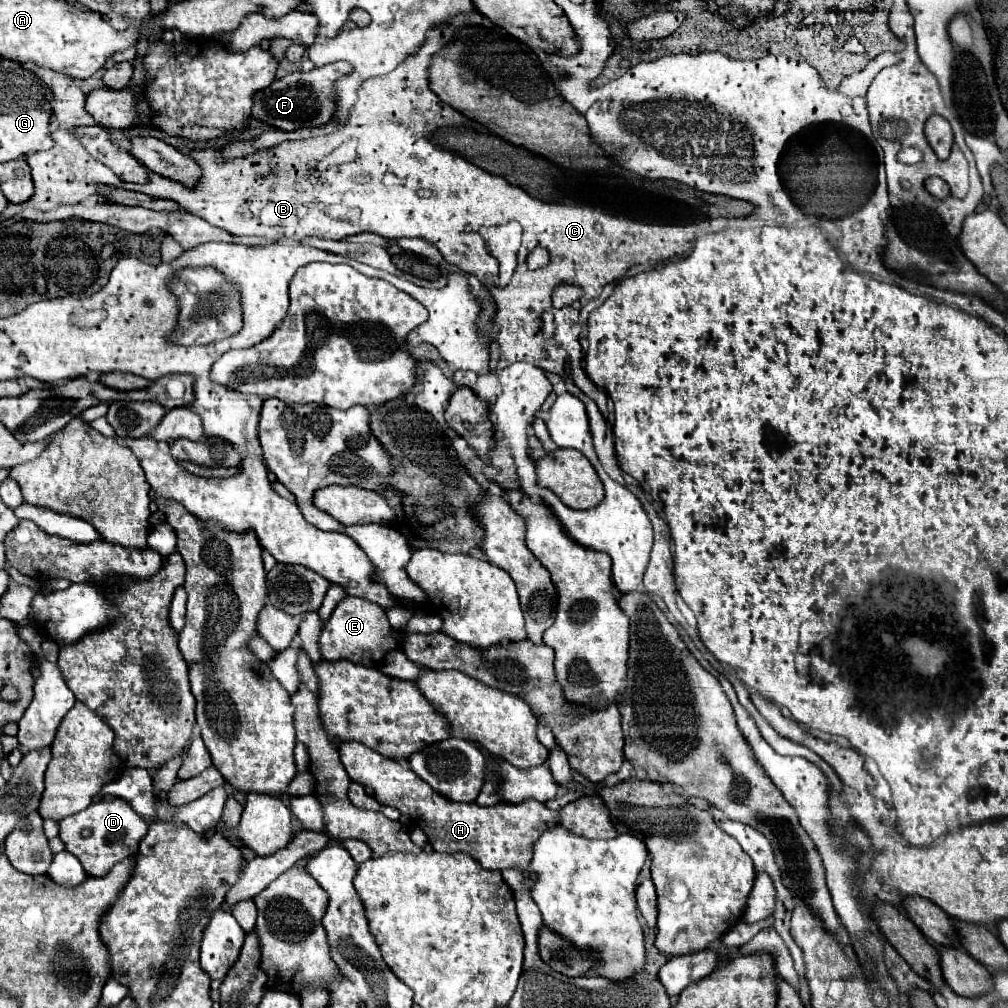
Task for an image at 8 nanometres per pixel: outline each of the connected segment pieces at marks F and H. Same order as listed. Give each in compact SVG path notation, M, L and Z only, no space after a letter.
M333 62L321 68L313 68L309 72L301 72L301 70L291 72L285 78L275 80L269 88L255 94L253 118L265 120L267 124L281 130L325 126L331 122L337 108L337 96L335 96L337 78L343 78L345 74L351 74L351 72L353 72L353 66L349 66L349 62Z
M345 742L339 746L341 762L353 782L367 786L373 790L375 798L385 804L397 808L401 814L407 814L415 820L421 820L423 830L427 834L429 844L435 852L463 852L473 856L483 868L489 870L505 870L505 868L527 868L533 854L535 840L547 830L559 824L557 812L549 810L545 804L537 800L525 800L521 804L495 804L495 806L479 806L475 802L453 802L435 792L421 780L413 770L407 770L397 760L385 758L375 750L357 744Z

